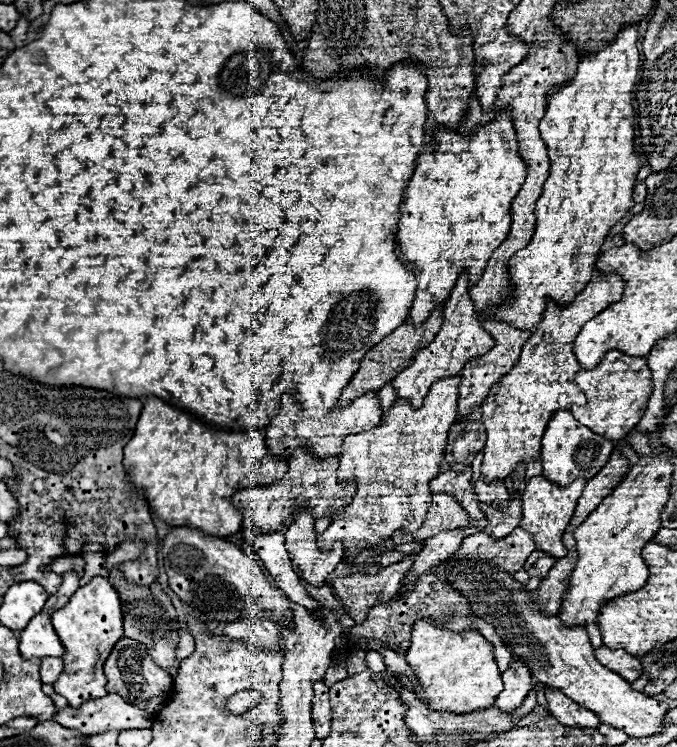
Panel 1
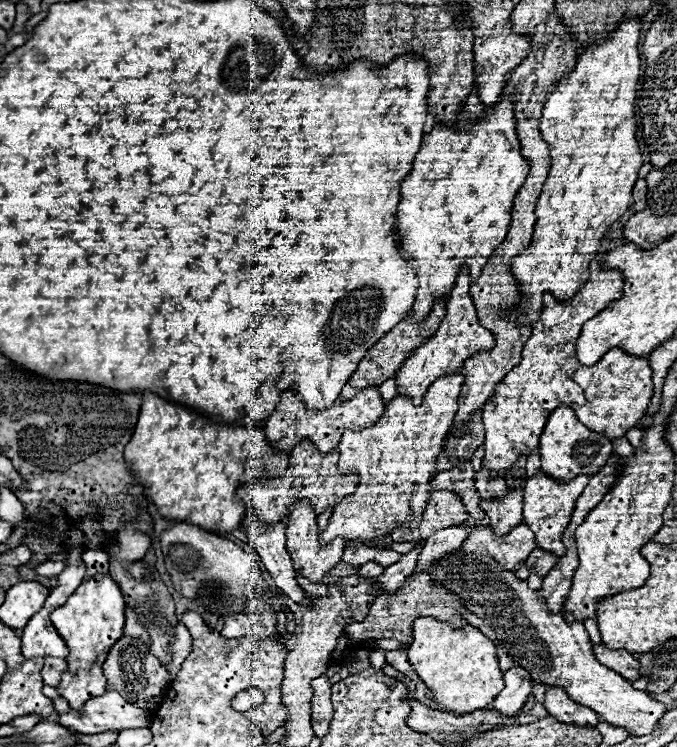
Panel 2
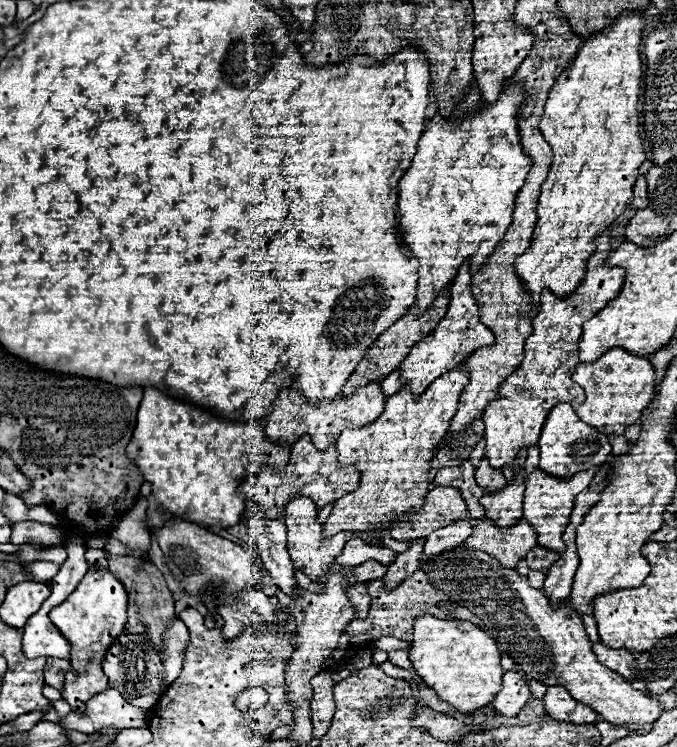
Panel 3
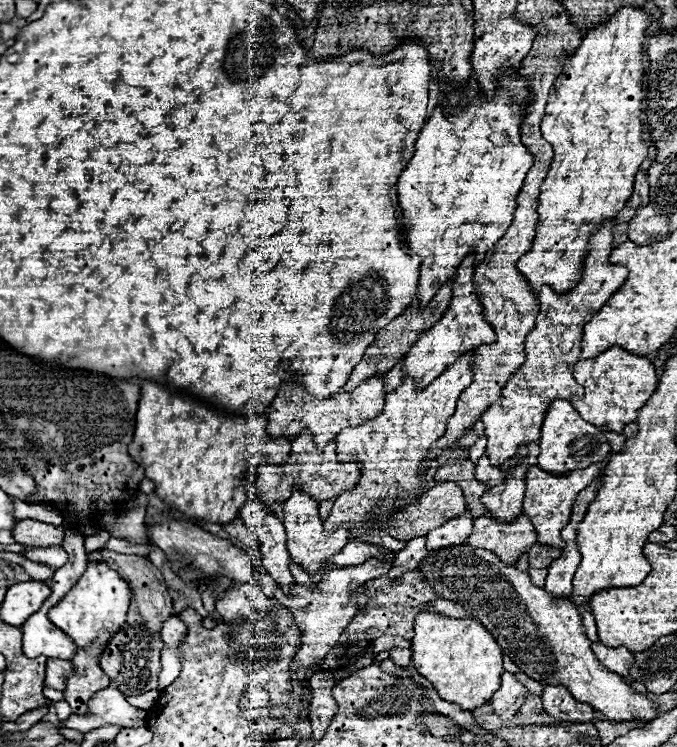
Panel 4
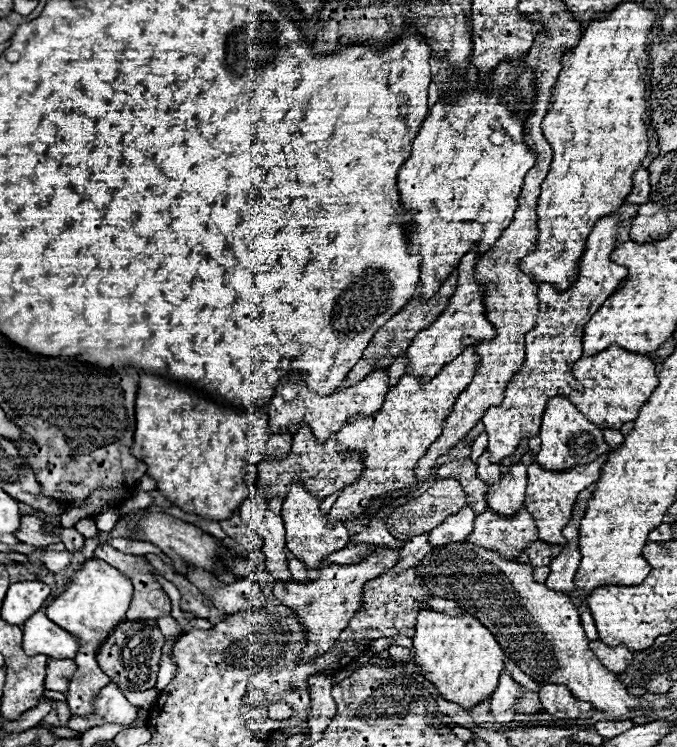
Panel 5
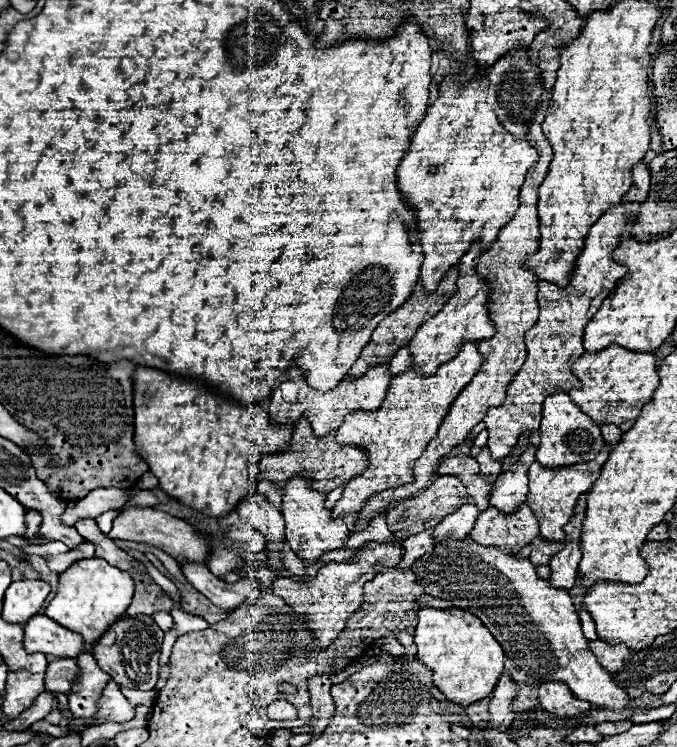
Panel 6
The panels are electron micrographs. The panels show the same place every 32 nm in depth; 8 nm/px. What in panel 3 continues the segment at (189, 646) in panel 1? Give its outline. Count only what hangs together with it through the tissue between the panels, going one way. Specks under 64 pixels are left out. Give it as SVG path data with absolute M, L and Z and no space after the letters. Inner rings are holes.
M174 620L166 628L166 650L164 650L164 682L166 686L180 674L184 652L188 648L188 628L182 620Z

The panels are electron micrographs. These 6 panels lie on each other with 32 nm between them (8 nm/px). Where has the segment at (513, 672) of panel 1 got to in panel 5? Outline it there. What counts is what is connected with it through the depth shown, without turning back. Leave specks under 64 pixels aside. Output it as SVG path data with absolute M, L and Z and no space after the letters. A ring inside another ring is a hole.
M504 672L500 676L500 684L496 688L496 692L490 698L490 710L496 716L496 722L500 726L506 726L508 722L514 720L516 714L516 704L522 696L524 688L512 678L512 674Z

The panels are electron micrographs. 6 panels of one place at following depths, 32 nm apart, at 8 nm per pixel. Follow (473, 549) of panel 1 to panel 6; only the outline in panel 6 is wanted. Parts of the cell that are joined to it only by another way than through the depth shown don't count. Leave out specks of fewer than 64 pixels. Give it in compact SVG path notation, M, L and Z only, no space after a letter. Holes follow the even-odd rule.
M522 504L512 514L502 514L496 508L480 512L476 518L470 540L484 546L504 548L504 552L518 552L522 546L530 544L538 536L538 524L532 516L528 504Z

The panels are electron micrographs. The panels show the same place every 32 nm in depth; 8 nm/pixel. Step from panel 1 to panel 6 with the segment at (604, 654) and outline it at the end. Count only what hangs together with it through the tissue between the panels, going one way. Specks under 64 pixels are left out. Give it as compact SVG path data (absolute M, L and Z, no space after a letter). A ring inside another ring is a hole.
M592 640L590 642L590 650L596 654L598 662L608 670L608 672L618 672L624 668L624 664L630 660L630 650L626 648L626 644L618 644L618 646L610 646L602 640Z

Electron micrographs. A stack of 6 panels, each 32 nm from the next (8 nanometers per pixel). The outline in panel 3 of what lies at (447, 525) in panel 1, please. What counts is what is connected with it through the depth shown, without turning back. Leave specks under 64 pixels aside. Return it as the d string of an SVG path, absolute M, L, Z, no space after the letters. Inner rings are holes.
M434 488L428 492L422 510L410 516L406 522L394 522L388 534L398 542L408 542L420 536L426 538L428 532L444 528L444 524L452 524L452 520L466 518L466 504L456 488Z

